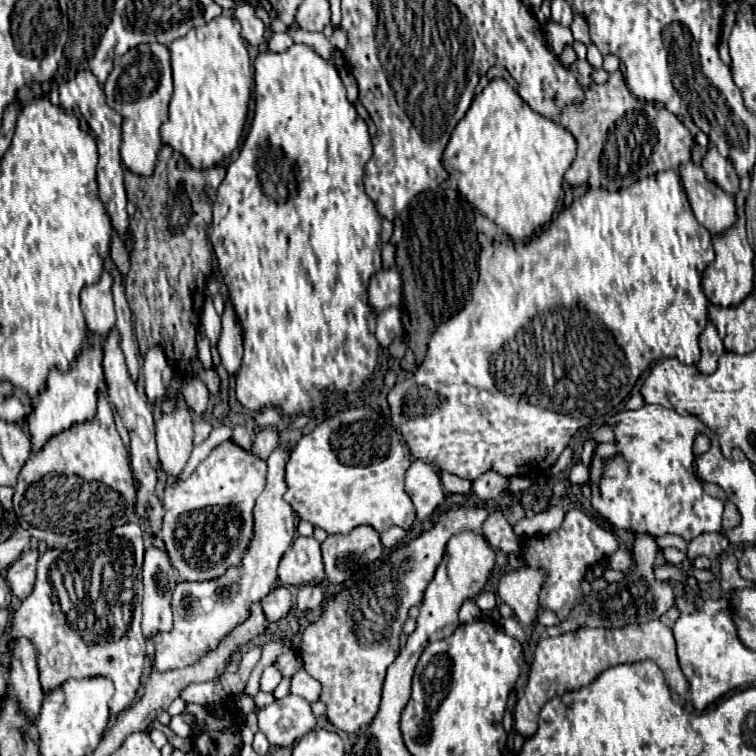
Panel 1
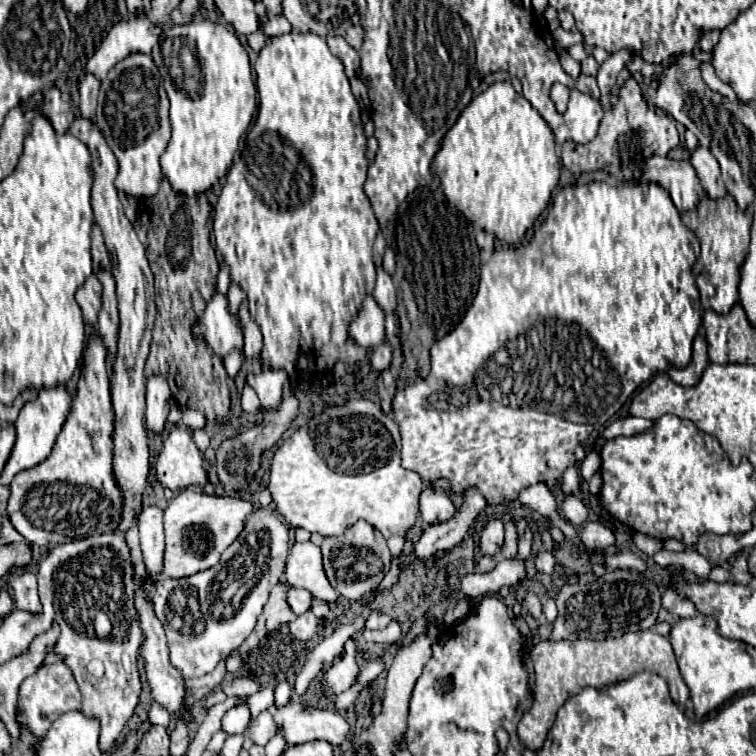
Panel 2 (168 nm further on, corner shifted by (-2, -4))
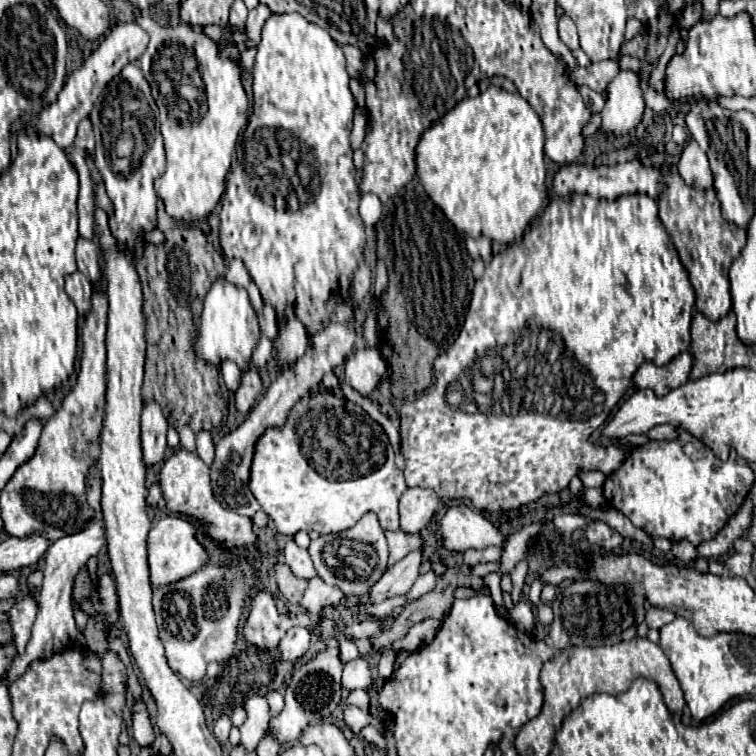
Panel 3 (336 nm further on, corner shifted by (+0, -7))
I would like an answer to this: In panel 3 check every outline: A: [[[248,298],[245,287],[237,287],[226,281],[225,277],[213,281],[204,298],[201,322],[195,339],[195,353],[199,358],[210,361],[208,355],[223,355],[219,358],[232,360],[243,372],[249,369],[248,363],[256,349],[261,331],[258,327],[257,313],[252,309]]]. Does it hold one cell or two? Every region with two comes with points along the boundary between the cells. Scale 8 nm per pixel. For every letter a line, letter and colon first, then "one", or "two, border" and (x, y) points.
A: one

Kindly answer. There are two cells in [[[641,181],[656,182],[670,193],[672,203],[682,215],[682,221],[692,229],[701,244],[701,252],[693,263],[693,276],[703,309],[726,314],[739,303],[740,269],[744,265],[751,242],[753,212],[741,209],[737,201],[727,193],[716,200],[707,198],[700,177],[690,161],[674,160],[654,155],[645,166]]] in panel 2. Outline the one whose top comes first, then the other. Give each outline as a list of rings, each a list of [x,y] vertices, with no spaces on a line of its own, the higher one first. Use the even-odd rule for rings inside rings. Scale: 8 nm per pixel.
[[[654,155],[645,166],[641,181],[656,182],[670,193],[680,213],[693,211],[707,198],[700,177],[690,161]]]
[[[727,193],[716,200],[706,198],[693,211],[681,213],[682,221],[692,229],[701,244],[701,252],[693,263],[693,276],[703,309],[726,314],[739,303],[740,269],[744,265],[751,242],[753,212],[741,209],[737,201]]]

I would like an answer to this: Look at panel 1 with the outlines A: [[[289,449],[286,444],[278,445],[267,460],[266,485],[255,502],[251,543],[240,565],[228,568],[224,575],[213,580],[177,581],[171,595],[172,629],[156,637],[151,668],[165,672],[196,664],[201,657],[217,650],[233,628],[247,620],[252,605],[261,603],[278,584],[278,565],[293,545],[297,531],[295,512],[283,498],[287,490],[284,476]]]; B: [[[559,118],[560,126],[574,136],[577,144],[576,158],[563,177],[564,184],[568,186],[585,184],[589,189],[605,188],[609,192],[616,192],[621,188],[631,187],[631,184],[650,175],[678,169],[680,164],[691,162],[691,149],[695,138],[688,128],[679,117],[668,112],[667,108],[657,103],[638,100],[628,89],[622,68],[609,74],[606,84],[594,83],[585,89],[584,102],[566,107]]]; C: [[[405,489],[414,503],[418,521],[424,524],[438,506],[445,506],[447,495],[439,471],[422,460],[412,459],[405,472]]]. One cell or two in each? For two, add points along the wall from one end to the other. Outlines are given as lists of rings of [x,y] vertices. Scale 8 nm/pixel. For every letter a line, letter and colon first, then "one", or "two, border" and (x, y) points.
A: one
B: one
C: one

